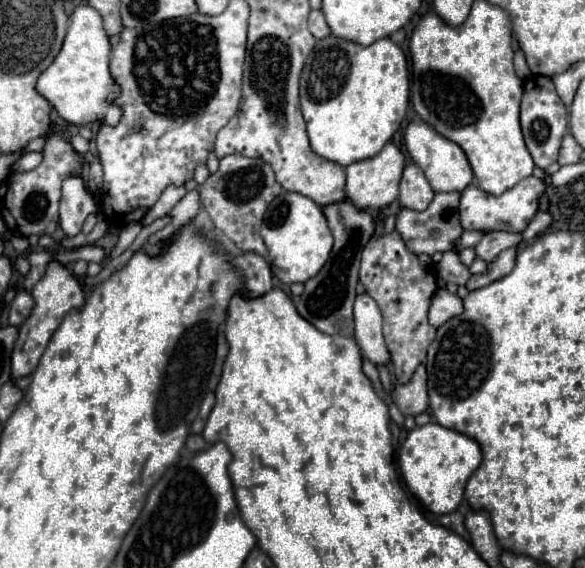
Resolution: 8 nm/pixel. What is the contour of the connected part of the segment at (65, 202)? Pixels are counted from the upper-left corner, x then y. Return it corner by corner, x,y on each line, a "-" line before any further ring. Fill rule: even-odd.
66,178
62,186
60,228
66,236
76,236
88,214
96,212
96,200
86,190
82,178

